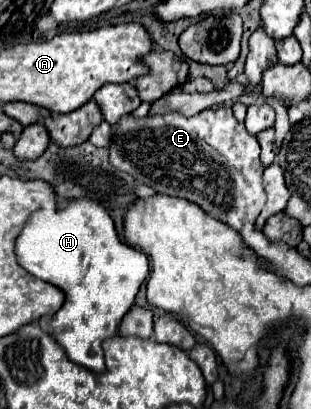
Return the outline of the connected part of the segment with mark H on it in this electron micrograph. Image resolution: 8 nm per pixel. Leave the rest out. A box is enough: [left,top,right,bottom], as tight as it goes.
[16,200,148,374]

